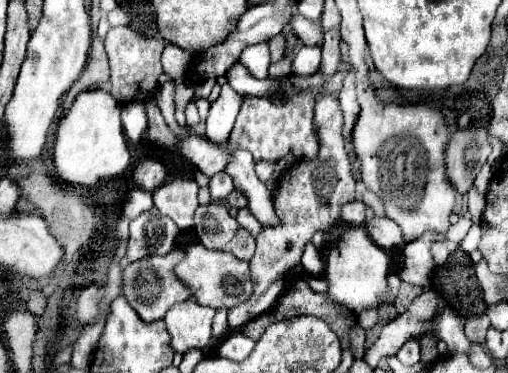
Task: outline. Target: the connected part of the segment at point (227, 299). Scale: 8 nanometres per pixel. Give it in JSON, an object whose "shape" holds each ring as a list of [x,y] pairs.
{"shape":[[[201,243],[187,247],[185,259],[177,265],[177,277],[193,291],[197,303],[213,307],[213,309],[231,309],[239,305],[239,301],[247,301],[253,295],[253,277],[249,271],[249,261],[241,261],[225,251],[209,251]]]}

